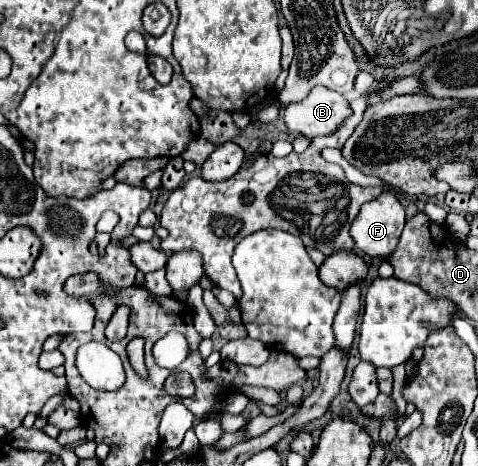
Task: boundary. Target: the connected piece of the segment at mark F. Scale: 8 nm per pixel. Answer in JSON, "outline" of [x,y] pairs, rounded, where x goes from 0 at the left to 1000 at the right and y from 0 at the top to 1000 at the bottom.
{"outline":[[[801,412],[793,425],[755,442],[738,485],[734,511],[759,545],[818,549],[847,481],[847,451],[822,412]]]}

